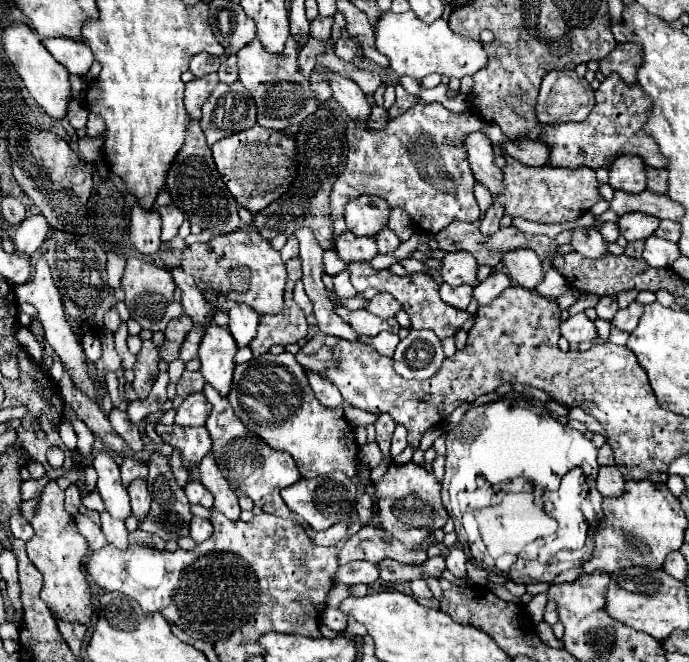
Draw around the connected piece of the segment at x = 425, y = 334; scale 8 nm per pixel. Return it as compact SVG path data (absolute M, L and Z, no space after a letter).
M412 329L394 353L394 369L406 379L428 379L440 371L444 361L442 341L432 329Z

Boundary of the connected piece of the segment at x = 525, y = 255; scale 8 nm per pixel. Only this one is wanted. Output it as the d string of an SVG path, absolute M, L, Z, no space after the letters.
M514 249L504 253L504 267L512 281L524 289L536 289L544 281L542 259L532 249Z

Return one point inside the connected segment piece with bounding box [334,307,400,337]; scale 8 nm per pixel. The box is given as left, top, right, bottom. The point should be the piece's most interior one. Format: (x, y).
(367, 323)

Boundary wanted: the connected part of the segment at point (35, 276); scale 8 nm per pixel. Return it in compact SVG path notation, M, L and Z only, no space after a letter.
M40 251L36 255L36 265L34 265L34 273L32 273L32 279L26 283L26 285L18 285L14 287L14 295L16 295L16 301L18 303L30 303L36 307L38 311L38 319L44 327L44 337L48 341L50 347L54 347L54 353L62 359L62 363L66 365L66 369L70 371L72 379L76 381L76 385L86 393L86 395L92 395L96 397L96 389L94 389L94 381L88 377L86 373L86 365L84 365L84 353L82 353L82 347L76 339L76 335L72 333L72 327L68 325L66 317L64 317L64 309L62 309L62 301L60 301L60 293L54 285L54 279L52 279L52 273L50 273L50 267L48 267L48 261L46 261L46 255Z

